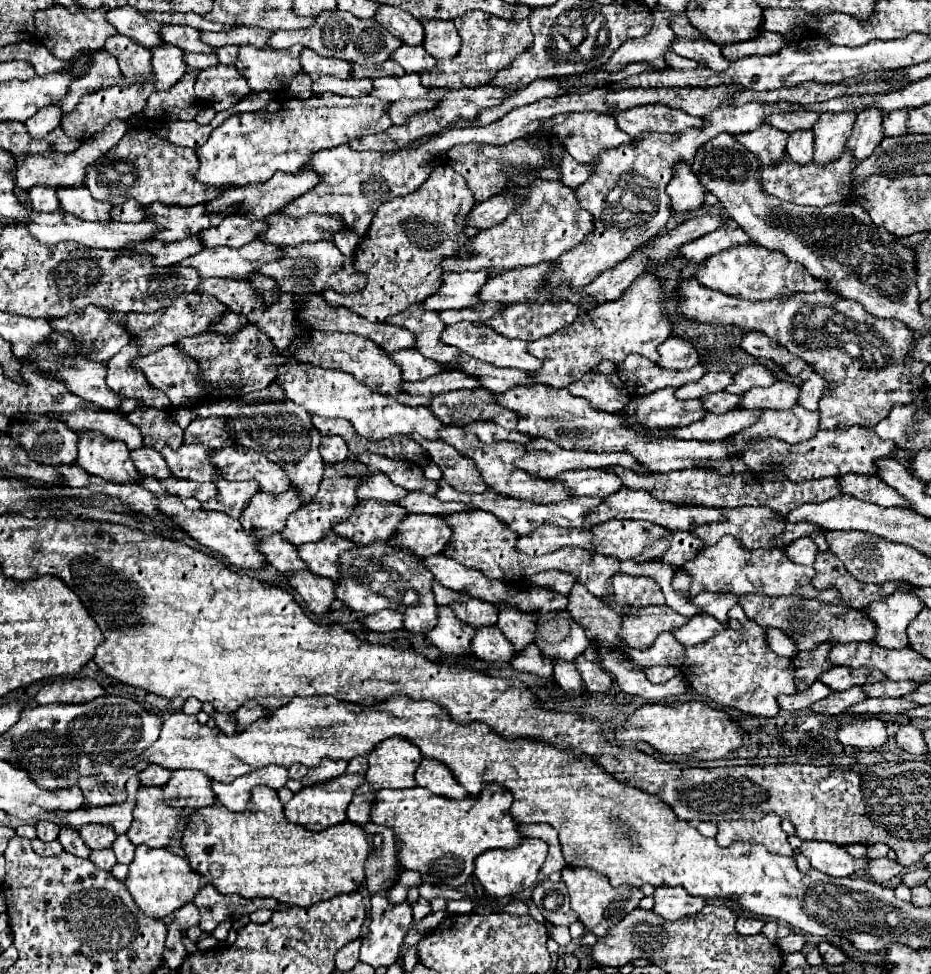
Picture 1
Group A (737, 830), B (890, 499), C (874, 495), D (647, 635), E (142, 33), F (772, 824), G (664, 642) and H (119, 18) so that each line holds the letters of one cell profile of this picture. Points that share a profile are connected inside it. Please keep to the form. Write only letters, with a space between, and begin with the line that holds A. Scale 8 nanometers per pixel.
A F
B C
D
E H
G

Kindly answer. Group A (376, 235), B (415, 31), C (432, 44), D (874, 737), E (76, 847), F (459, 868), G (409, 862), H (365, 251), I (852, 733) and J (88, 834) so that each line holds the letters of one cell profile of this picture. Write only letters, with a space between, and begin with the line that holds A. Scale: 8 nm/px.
A H
B
C
D I
E
F G
J

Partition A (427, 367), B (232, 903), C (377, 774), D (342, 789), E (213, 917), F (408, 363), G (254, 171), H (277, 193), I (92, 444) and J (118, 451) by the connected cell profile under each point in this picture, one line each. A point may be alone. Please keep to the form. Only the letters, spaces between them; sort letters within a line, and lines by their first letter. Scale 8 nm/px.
A F
B E
C
D
G
H
I J

